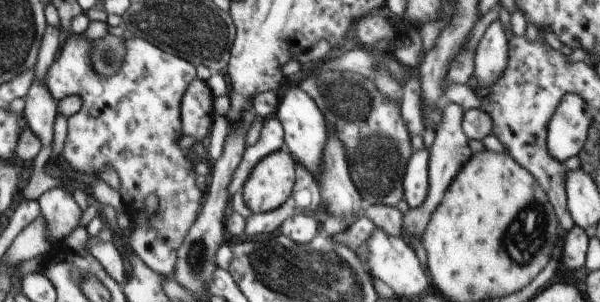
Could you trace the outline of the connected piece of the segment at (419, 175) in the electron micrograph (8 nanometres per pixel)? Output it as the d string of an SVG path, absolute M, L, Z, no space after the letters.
M427 148L419 150L408 159L402 186L405 201L407 201L410 208L418 208L426 200L429 160L430 151Z

